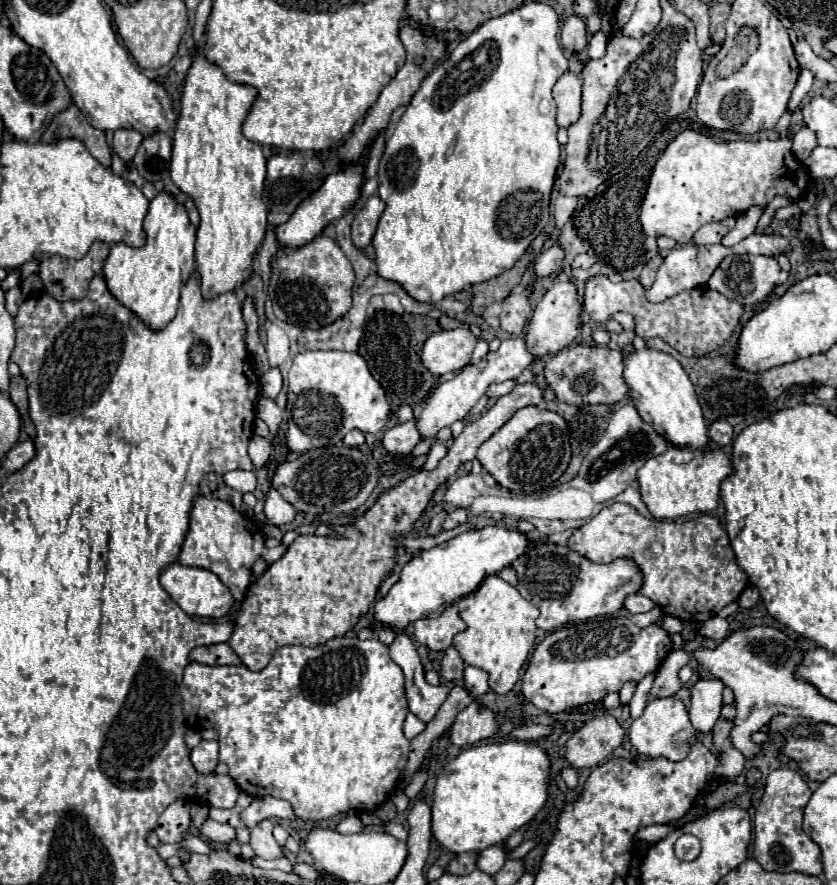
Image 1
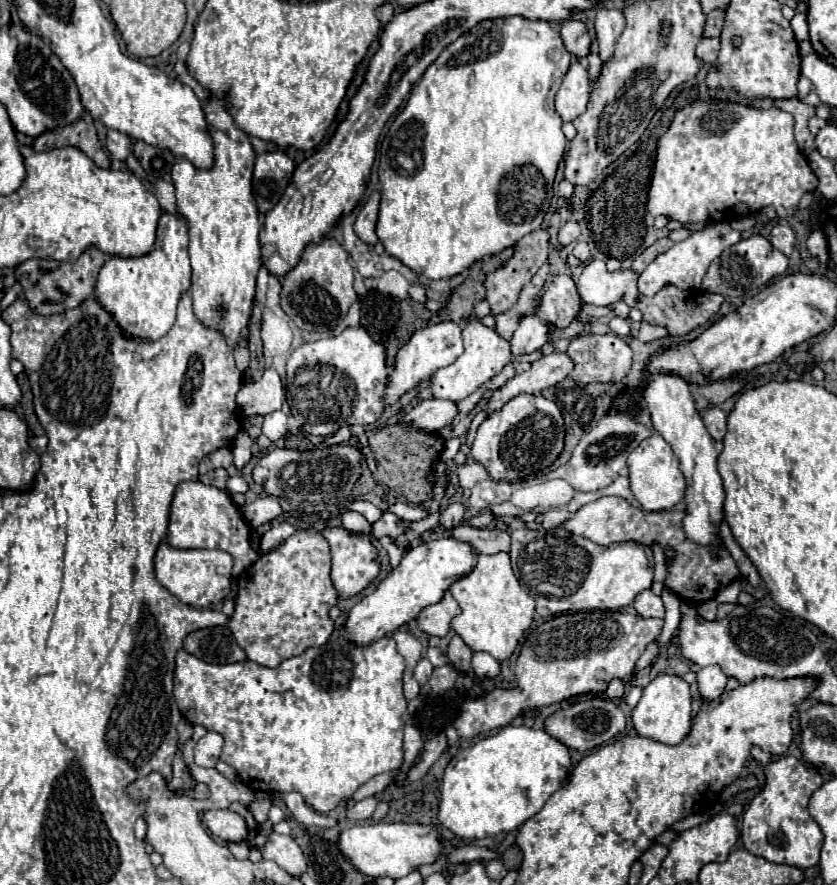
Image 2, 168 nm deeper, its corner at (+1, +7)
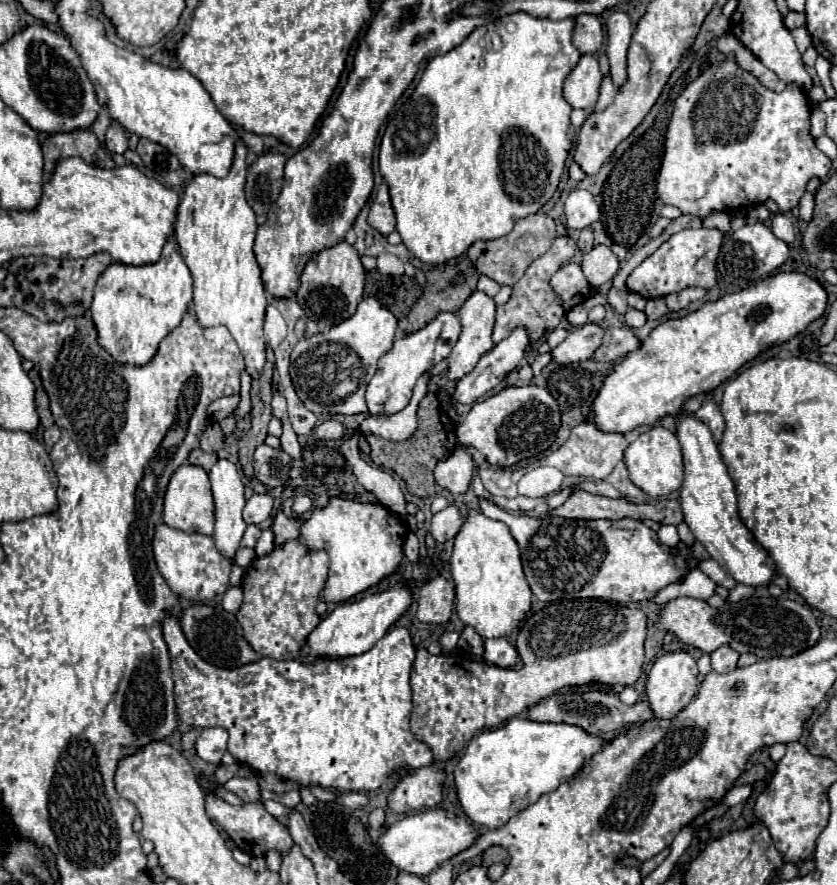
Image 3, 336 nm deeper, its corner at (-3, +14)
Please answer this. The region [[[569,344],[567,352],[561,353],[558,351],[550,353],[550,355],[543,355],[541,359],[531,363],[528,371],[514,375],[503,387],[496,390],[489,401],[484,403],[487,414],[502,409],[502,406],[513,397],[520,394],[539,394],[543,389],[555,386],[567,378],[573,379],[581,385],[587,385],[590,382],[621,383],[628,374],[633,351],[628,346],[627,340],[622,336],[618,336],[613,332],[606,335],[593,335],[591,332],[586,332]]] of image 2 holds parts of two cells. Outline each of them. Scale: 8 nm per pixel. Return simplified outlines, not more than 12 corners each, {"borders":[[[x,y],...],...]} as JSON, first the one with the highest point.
{"borders":[[[613,332],[569,344],[573,379],[621,383],[633,351]],[[569,353],[543,355],[484,403],[487,414],[520,394],[539,394],[573,373]]]}

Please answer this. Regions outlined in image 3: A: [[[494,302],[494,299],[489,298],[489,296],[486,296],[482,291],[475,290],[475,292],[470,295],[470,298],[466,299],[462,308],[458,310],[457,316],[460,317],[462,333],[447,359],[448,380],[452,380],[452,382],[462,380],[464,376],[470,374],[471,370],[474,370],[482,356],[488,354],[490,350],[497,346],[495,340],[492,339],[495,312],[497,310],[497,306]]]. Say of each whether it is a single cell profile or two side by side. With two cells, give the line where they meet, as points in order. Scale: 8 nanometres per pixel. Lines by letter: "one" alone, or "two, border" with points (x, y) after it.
A: one

